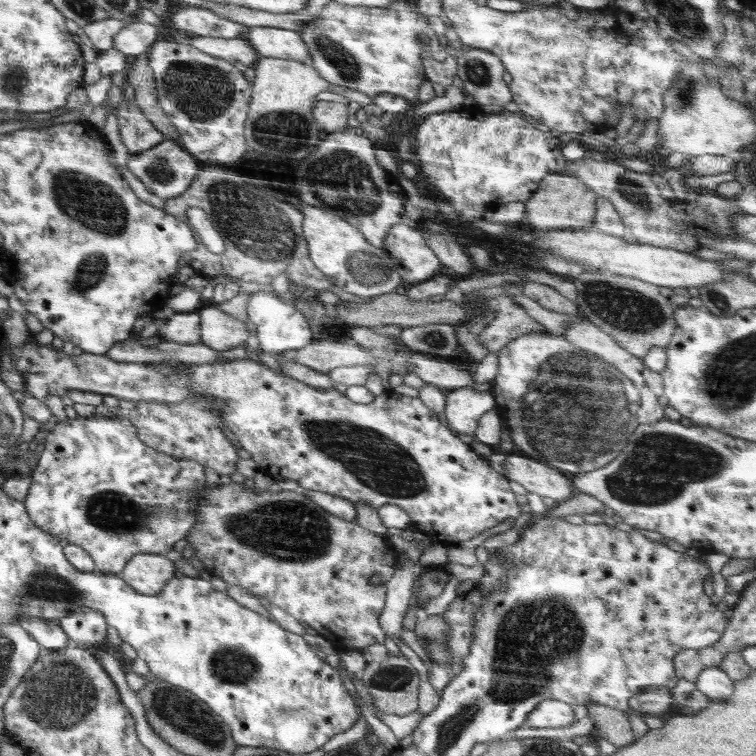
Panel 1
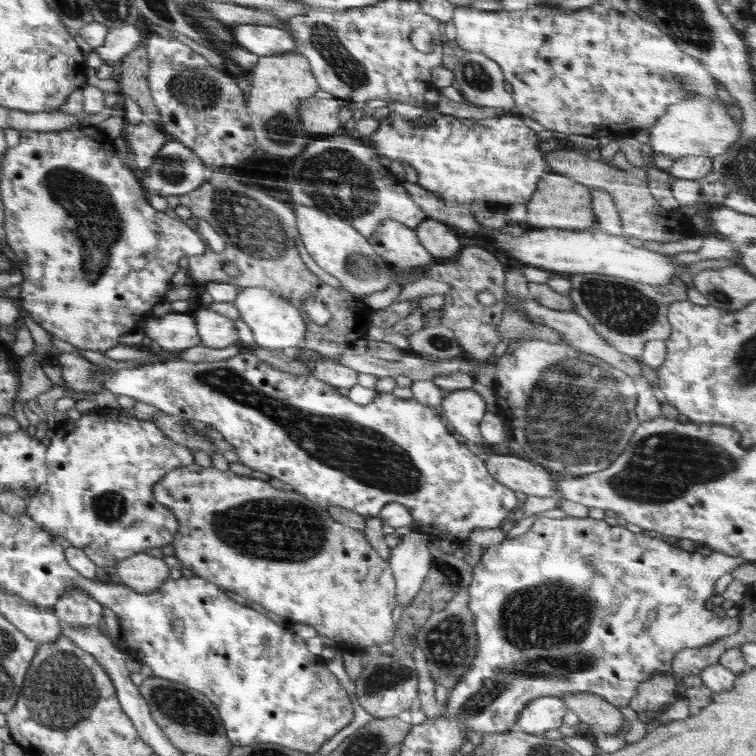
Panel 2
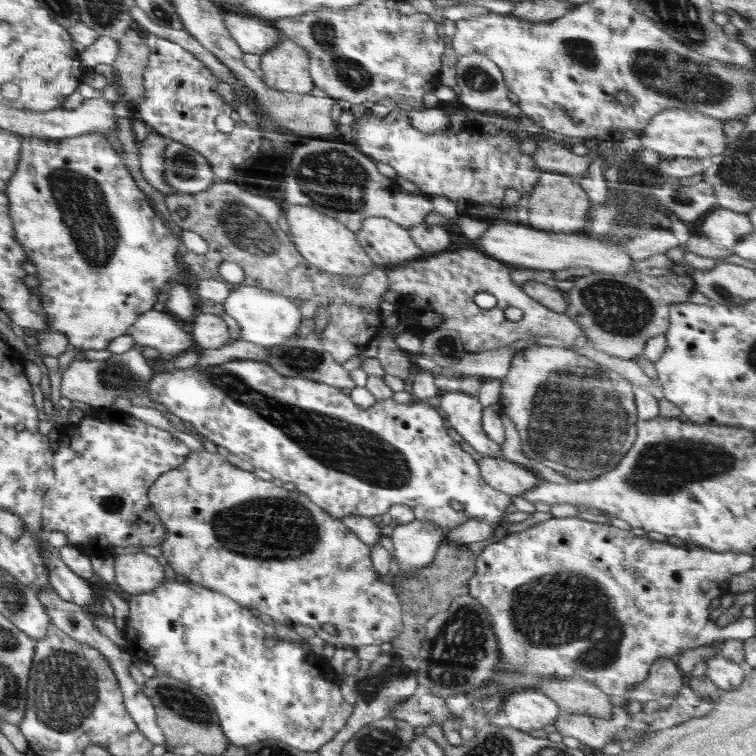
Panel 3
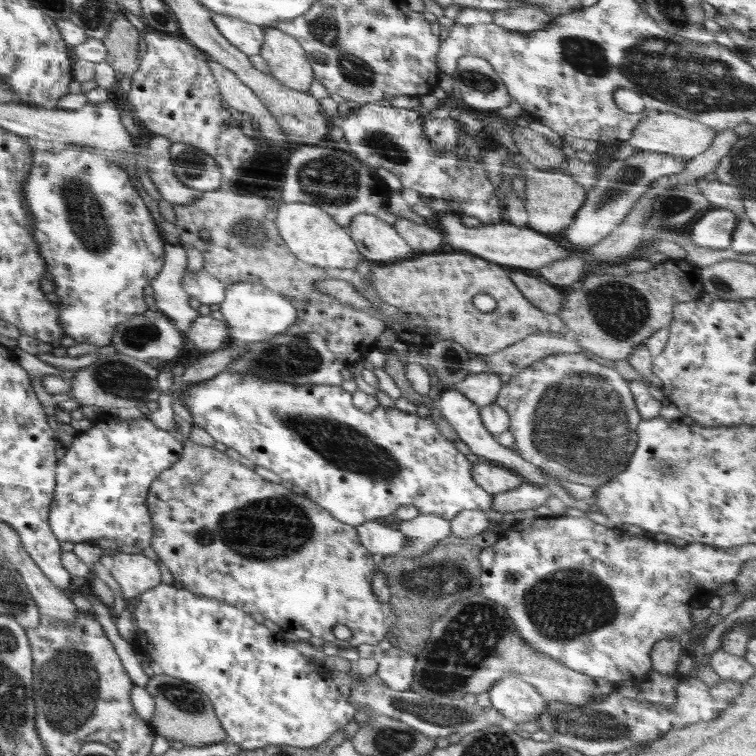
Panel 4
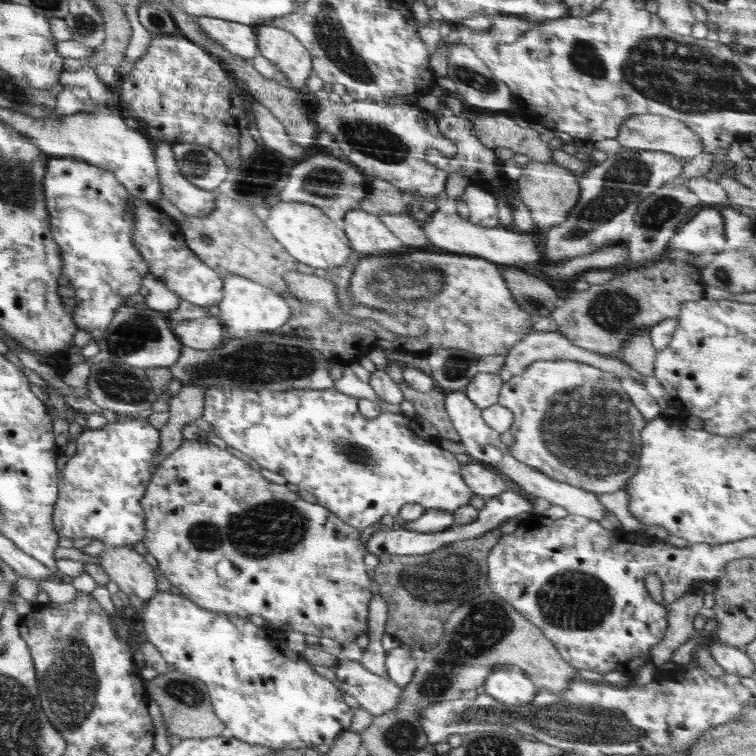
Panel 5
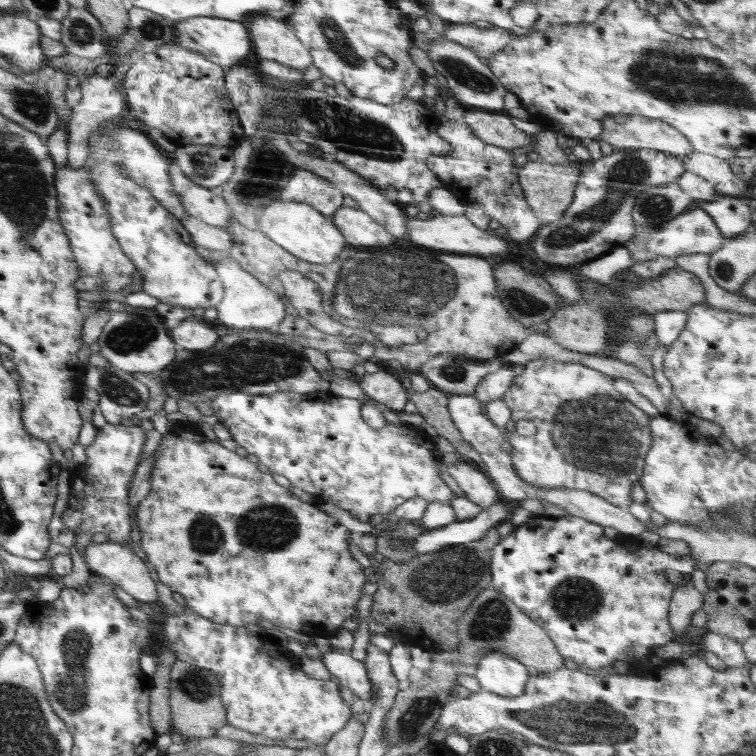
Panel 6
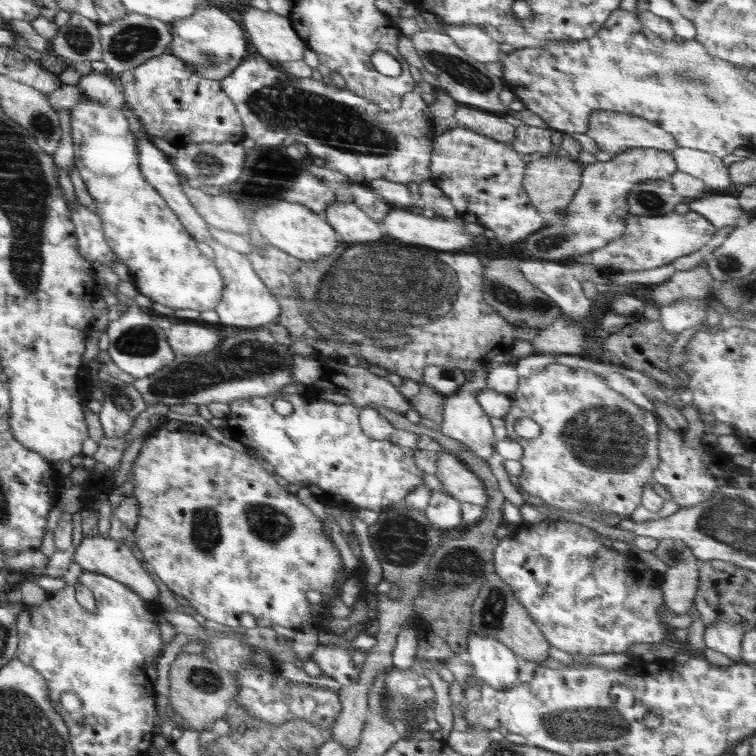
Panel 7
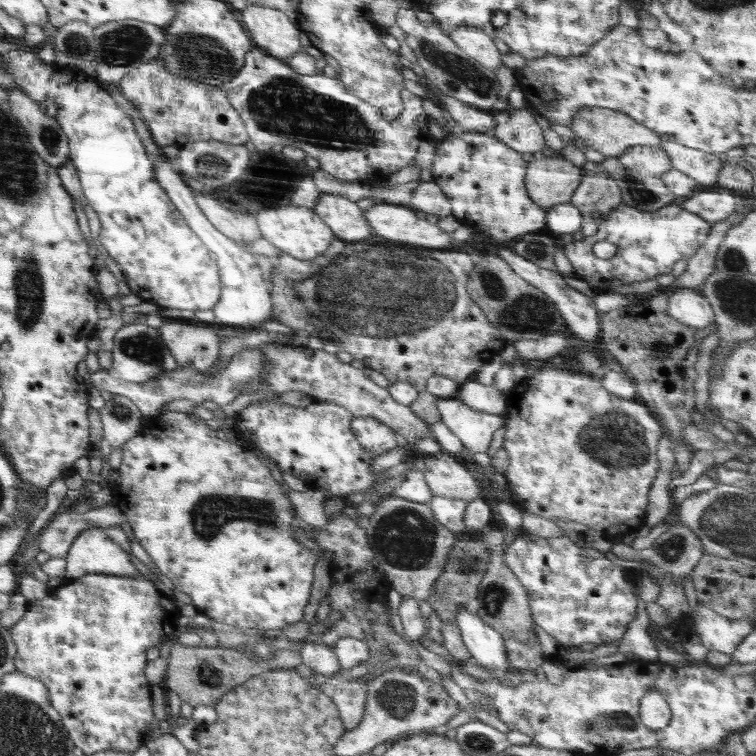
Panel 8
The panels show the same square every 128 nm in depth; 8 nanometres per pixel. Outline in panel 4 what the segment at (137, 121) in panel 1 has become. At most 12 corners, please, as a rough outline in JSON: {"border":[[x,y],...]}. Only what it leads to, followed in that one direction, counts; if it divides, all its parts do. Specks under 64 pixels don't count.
{"border":[[169,138],[148,140],[147,172],[162,200],[192,204],[202,192],[176,178]]}

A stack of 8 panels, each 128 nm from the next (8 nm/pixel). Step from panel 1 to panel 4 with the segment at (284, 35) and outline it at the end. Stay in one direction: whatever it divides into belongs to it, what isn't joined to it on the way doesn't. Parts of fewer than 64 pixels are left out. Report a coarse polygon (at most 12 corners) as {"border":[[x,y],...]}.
{"border":[[217,13],[220,34],[244,54],[259,54],[265,27]]}

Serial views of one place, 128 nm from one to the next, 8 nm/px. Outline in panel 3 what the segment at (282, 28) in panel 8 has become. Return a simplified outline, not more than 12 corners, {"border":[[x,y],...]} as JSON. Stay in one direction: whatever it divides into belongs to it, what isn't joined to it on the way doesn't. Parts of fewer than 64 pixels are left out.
{"border":[[283,37],[261,56],[263,83],[301,95],[315,87],[305,48]]}

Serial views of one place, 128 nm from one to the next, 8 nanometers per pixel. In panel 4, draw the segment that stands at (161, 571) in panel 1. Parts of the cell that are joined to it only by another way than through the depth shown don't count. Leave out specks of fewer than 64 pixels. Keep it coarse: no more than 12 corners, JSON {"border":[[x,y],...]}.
{"border":[[116,553],[111,574],[126,599],[158,586],[156,561]]}

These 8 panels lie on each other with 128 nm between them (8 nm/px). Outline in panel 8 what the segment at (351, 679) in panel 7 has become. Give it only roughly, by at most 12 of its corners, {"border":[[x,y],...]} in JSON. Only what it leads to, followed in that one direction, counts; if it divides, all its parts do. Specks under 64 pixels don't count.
{"border":[[327,644],[296,645],[302,664],[333,677],[345,672]]}

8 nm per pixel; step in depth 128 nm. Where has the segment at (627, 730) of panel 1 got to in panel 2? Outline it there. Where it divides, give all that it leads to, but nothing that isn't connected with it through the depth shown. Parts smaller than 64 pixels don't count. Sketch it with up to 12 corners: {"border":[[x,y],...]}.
{"border":[[587,692],[561,698],[581,726],[614,734],[624,723],[620,709]]}

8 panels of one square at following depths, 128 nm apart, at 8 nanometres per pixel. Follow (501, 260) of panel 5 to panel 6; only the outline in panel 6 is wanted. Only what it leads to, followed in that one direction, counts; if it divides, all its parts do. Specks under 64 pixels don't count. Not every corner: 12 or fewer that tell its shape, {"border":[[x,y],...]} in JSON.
{"border":[[468,214],[408,216],[407,238],[458,254],[504,254],[516,246]]}

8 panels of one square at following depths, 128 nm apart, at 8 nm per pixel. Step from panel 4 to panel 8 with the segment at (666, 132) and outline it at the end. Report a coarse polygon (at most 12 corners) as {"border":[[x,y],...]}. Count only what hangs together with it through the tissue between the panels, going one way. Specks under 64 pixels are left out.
{"border":[[582,107],[569,127],[588,147],[618,158],[664,137],[627,114]]}

